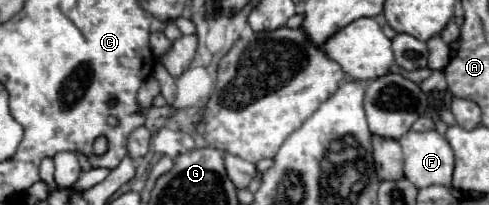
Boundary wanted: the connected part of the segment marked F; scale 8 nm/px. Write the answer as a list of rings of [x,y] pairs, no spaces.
[[[435,130],[427,132],[407,132],[399,140],[403,148],[403,174],[417,188],[425,188],[431,184],[451,186],[453,176],[453,150],[449,142],[437,134]]]

